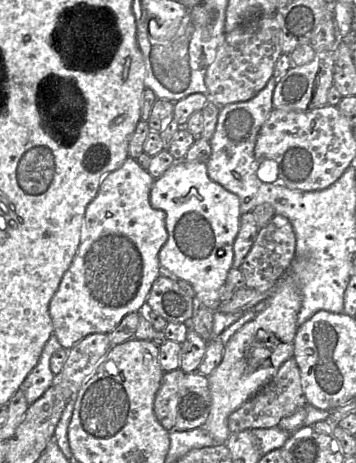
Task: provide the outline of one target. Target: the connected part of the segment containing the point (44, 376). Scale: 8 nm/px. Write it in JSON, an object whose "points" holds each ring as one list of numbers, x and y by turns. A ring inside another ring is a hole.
{"points":[[54,332,46,342,38,364,29,373,19,389,23,390,29,405,38,400,52,386,55,375,50,369,50,359,55,351,63,348]]}

